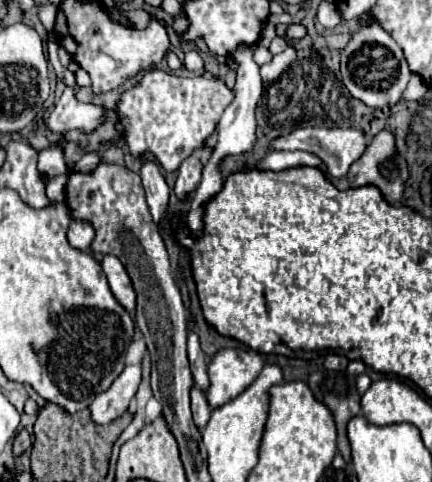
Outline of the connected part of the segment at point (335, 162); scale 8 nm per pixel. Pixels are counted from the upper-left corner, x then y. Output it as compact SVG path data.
M304 127L304 129L296 129L292 131L288 137L280 137L276 141L272 141L274 149L286 149L286 151L294 151L294 149L302 149L302 151L310 151L314 155L318 155L324 165L328 167L328 173L334 177L344 177L348 173L348 167L360 159L360 155L366 149L366 137L360 129L328 129L328 127Z

